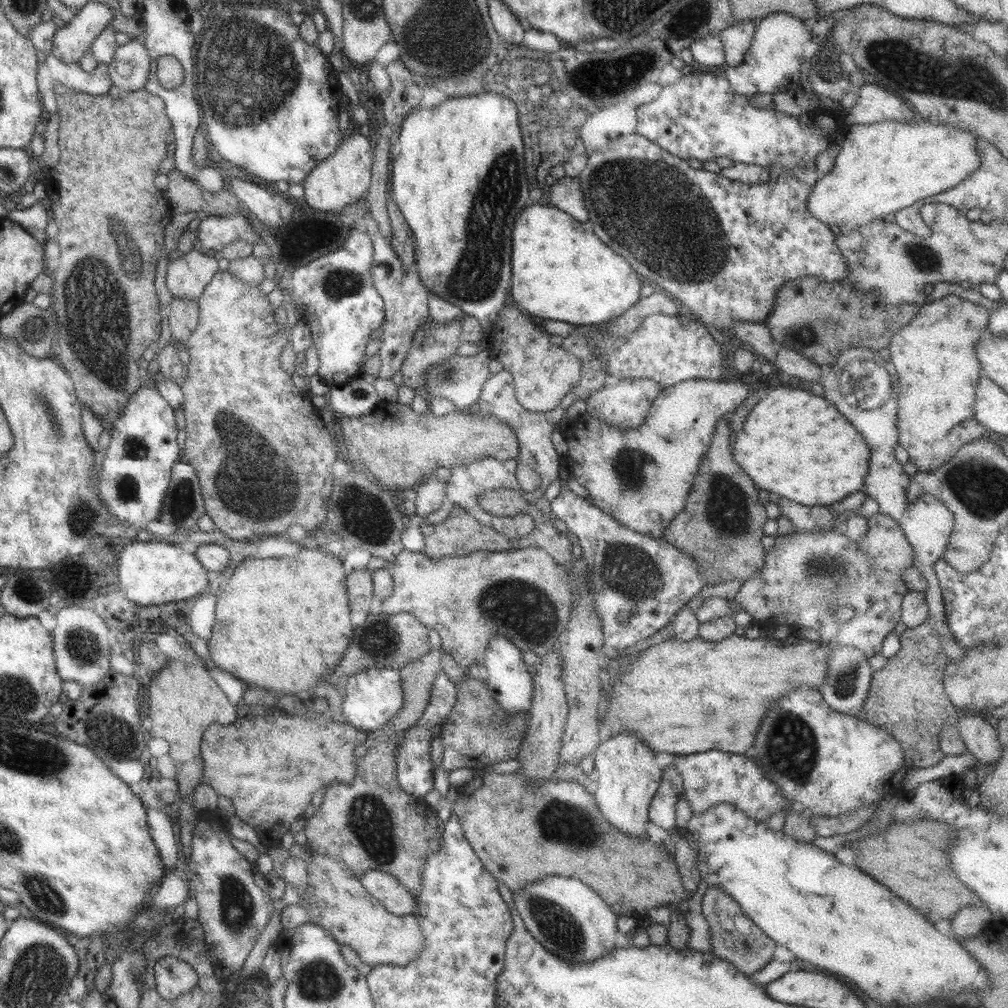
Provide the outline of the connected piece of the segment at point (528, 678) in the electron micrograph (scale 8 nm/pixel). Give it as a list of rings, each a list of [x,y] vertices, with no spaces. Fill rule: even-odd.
[[[492,636],[484,652],[484,677],[495,702],[505,712],[528,712],[531,706],[532,670],[523,663],[522,651],[502,636]]]

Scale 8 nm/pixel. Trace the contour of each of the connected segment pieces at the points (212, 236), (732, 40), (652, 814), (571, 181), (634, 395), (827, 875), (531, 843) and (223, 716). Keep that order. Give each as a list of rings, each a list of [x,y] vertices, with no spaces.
[[[211,216],[198,217],[197,237],[201,250],[206,253],[218,253],[235,240],[241,239],[247,244],[255,244],[260,240],[250,223],[242,216]]]
[[[741,20],[724,28],[719,33],[720,41],[724,50],[724,65],[735,67],[741,64],[743,57],[752,41],[756,21]]]
[[[669,770],[664,771],[648,809],[648,822],[667,832],[677,829],[675,804],[683,799],[682,792],[678,774]]]
[[[561,176],[559,180],[554,180],[549,187],[549,198],[551,204],[565,210],[565,214],[569,214],[571,218],[585,222],[588,220],[588,210],[584,203],[583,188],[580,187],[578,177]]]
[[[619,379],[615,386],[603,386],[595,390],[585,401],[587,414],[621,428],[638,427],[647,416],[647,409],[661,392],[662,387],[651,379]]]
[[[719,803],[710,810],[699,815],[692,815],[687,822],[687,827],[683,829],[683,836],[689,847],[695,851],[696,866],[699,870],[700,879],[708,886],[718,886],[722,888],[733,901],[738,902],[740,909],[745,916],[751,920],[752,924],[759,927],[763,934],[777,945],[783,946],[797,958],[797,960],[805,960],[813,966],[817,966],[817,970],[822,972],[833,972],[839,976],[845,976],[847,980],[855,984],[859,990],[863,990],[871,1000],[879,1002],[879,1004],[887,1004],[889,1000],[899,1004],[899,1006],[923,1006],[929,1004],[933,1000],[937,1000],[939,996],[947,996],[947,994],[957,994],[957,992],[969,992],[969,990],[985,990],[991,986],[991,980],[987,978],[985,970],[979,966],[979,962],[975,962],[975,958],[971,958],[971,954],[967,954],[967,950],[963,950],[951,936],[943,936],[939,934],[933,924],[929,924],[927,917],[921,914],[916,908],[909,906],[902,898],[893,894],[885,885],[878,883],[875,879],[869,878],[863,871],[856,867],[848,867],[838,862],[834,855],[820,850],[813,846],[811,842],[803,843],[795,841],[783,832],[772,832],[768,830],[766,822],[753,821],[738,809],[728,803]]]
[[[484,772],[474,775],[458,789],[452,813],[457,816],[464,838],[482,866],[496,882],[503,882],[511,892],[549,877],[549,874],[575,878],[590,886],[617,917],[629,915],[637,920],[638,925],[647,917],[650,908],[669,907],[669,904],[679,904],[684,908],[685,902],[690,898],[681,884],[673,855],[661,843],[656,845],[648,838],[631,838],[615,830],[615,826],[611,826],[599,814],[593,795],[586,791],[583,782],[554,777],[530,782],[516,772]]]
[[[197,655],[192,664],[184,664],[184,662],[179,662],[178,660],[168,660],[168,663],[159,672],[152,675],[147,690],[148,691],[145,692],[149,693],[148,696],[150,700],[147,720],[151,718],[151,720],[149,720],[149,724],[151,724],[151,736],[153,736],[153,738],[162,738],[168,742],[168,755],[176,766],[176,785],[178,786],[176,794],[180,801],[178,840],[181,850],[187,850],[187,854],[185,854],[187,857],[184,858],[183,855],[181,855],[181,858],[185,861],[183,864],[186,865],[188,869],[190,865],[189,847],[192,846],[193,827],[195,827],[195,822],[197,822],[197,812],[193,809],[193,806],[191,806],[191,796],[194,791],[194,786],[202,780],[203,774],[202,758],[200,755],[202,734],[210,724],[215,723],[221,726],[231,724],[239,713],[237,708],[228,701],[223,691],[209,676],[208,670],[204,667]]]

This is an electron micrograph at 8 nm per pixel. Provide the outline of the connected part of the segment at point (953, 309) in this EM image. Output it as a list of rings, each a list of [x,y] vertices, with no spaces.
[[[948,294],[933,301],[924,300],[911,322],[891,337],[888,362],[896,372],[893,395],[897,398],[898,444],[906,450],[908,461],[917,471],[936,470],[963,445],[986,436],[986,428],[974,417],[975,385],[983,370],[975,358],[975,345],[987,329],[989,313],[982,305]]]

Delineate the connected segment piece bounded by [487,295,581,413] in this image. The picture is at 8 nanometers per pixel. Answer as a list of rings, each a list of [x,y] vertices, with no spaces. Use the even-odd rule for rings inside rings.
[[[511,296],[497,315],[491,328],[487,330],[489,358],[499,360],[503,369],[514,378],[514,394],[519,403],[529,412],[553,410],[561,399],[577,385],[581,374],[579,360],[550,342],[550,336],[538,324],[538,319],[517,308]]]

